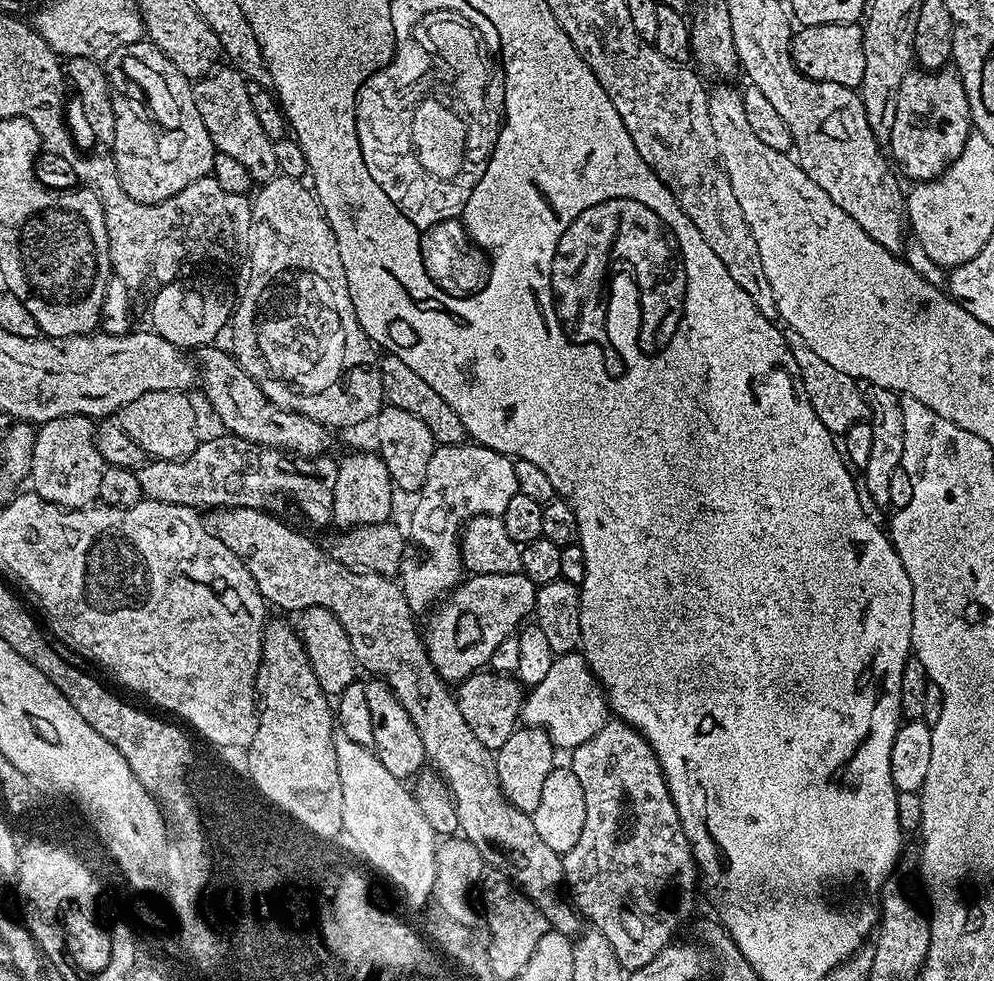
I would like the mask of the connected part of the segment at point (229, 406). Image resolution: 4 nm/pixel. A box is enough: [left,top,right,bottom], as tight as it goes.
[195,346,333,458]

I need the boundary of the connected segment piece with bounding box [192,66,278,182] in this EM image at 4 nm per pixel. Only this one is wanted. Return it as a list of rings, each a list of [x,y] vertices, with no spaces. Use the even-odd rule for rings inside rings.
[[[220,66],[192,84],[194,102],[217,152],[242,162],[253,181],[267,182],[278,175],[272,139],[262,130],[252,105],[252,92],[246,77],[231,66]],[[249,87],[249,88],[248,88]]]

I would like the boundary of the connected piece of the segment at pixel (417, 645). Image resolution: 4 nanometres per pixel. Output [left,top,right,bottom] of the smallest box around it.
[206,508,582,938]

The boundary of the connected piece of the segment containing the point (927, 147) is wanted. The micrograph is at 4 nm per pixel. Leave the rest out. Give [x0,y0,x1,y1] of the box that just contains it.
[889,70,969,182]

